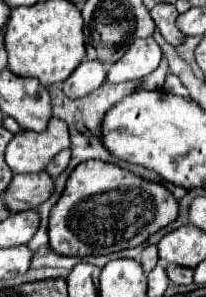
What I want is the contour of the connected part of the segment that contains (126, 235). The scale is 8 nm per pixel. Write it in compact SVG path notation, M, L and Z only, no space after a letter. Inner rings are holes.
M86 160L86 162L78 164L78 168L74 168L58 204L52 208L50 246L54 248L54 252L58 252L62 256L112 254L112 252L118 252L124 248L134 248L134 246L146 242L154 232L166 228L176 218L178 218L178 200L162 184L156 184L142 176L136 176L136 174L128 172L126 168L120 168L110 162Z

